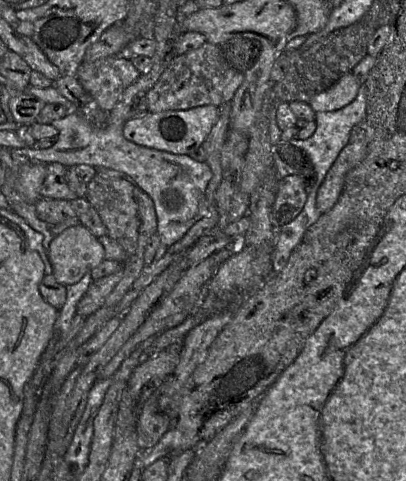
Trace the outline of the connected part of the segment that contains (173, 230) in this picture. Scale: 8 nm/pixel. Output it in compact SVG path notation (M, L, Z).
M89 98L88 103L51 123L58 130L57 141L52 147L24 147L20 154L32 162L55 162L65 167L85 164L95 169L108 168L123 173L125 179L141 188L153 202L160 239L154 261L159 260L196 222L208 215L206 189L212 171L206 162L195 161L189 155L173 154L128 141L123 135L123 125L107 123L107 113Z

